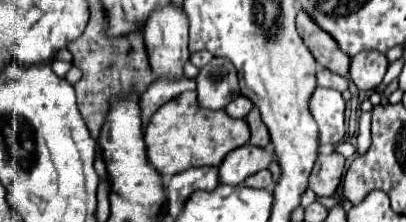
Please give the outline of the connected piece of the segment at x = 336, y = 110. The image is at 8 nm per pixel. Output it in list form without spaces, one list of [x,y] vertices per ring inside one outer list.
[[[316,87],[310,99],[310,111],[320,129],[320,145],[336,145],[345,135],[346,103],[340,91]]]

